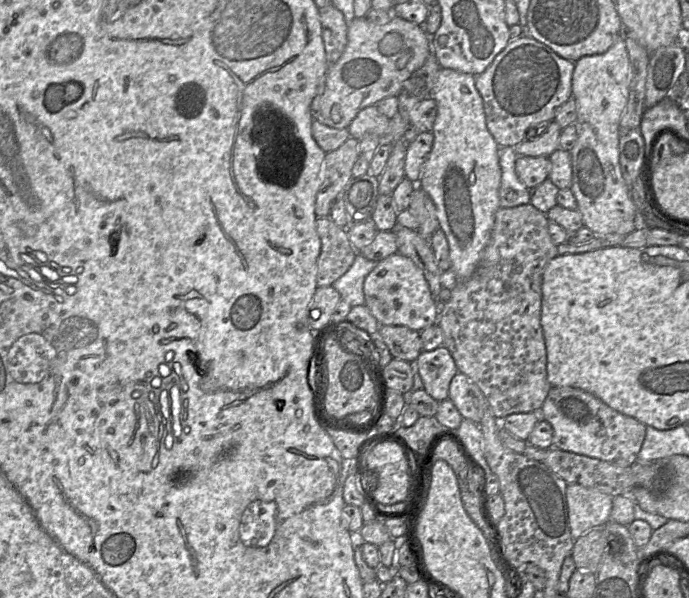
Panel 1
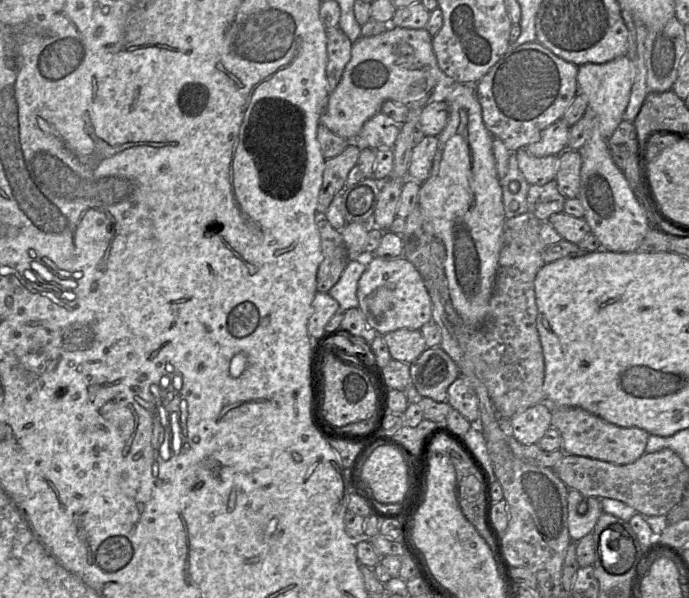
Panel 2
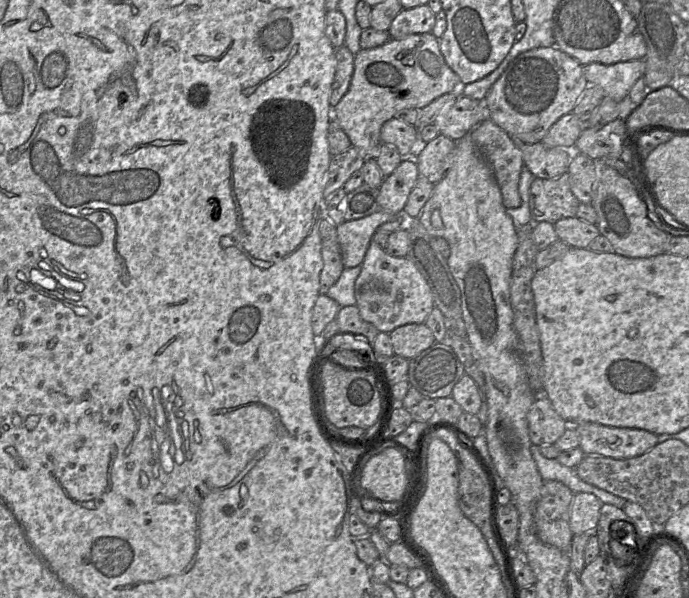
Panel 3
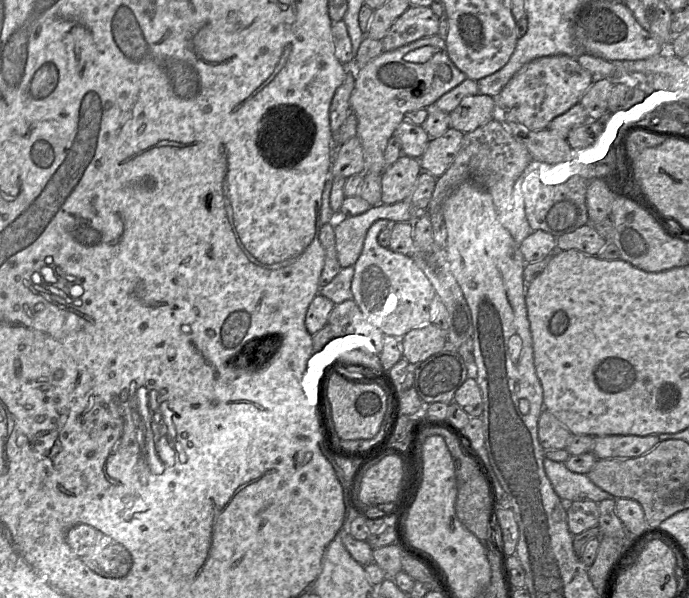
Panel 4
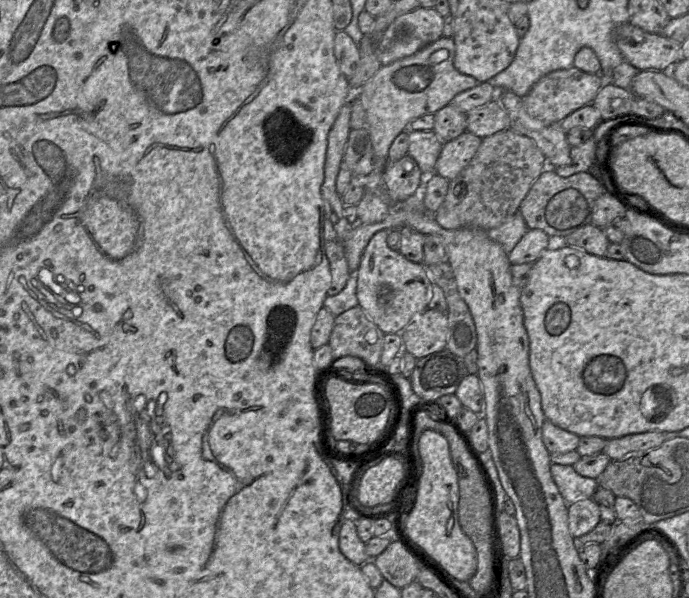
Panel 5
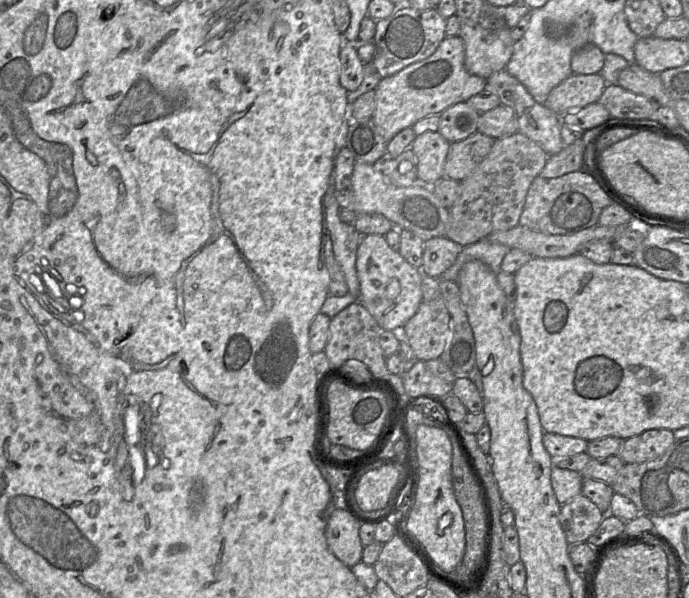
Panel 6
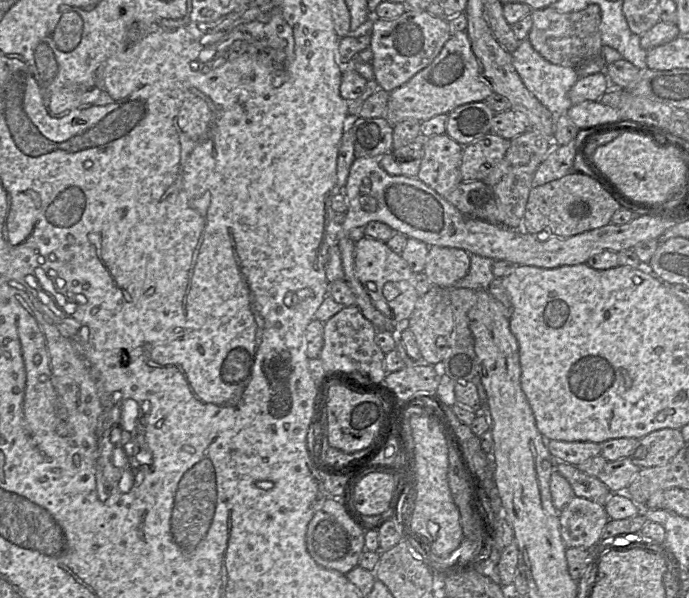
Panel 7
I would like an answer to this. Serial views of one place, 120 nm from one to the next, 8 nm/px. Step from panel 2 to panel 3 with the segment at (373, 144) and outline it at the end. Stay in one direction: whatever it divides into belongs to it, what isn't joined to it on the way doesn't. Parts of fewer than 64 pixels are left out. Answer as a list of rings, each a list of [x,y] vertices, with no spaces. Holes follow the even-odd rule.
[[[392,118],[383,124],[380,139],[382,144],[396,147],[403,158],[412,158],[419,146],[418,131],[414,125],[397,118]]]

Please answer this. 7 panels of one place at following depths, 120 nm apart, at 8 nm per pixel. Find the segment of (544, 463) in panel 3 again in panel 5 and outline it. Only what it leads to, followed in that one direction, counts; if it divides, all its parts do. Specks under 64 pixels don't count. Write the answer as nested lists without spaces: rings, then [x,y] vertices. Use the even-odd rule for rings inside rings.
[[[551,464],[550,472],[567,505],[590,499],[599,486],[596,479],[578,474],[572,465]]]

